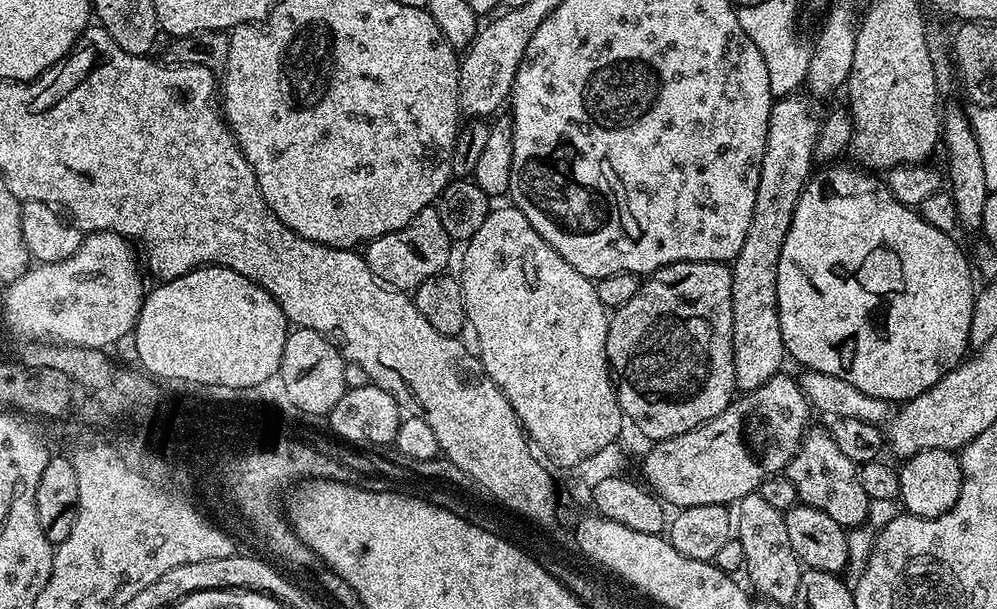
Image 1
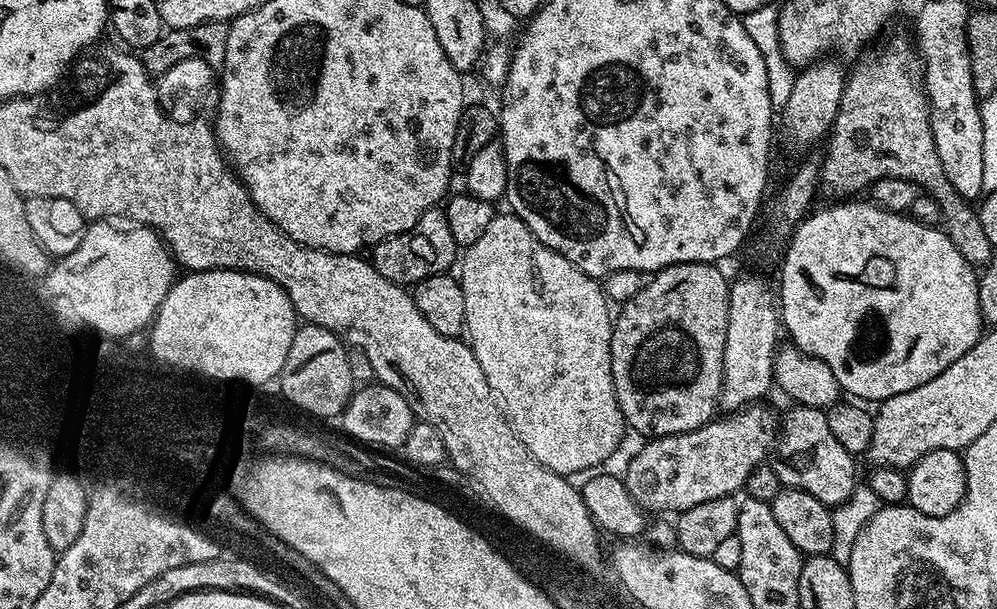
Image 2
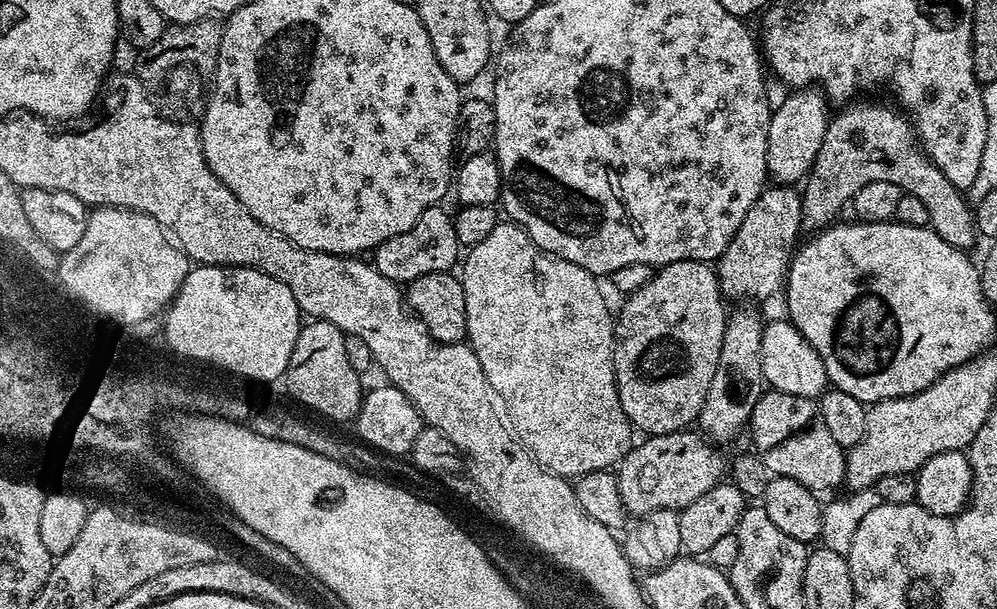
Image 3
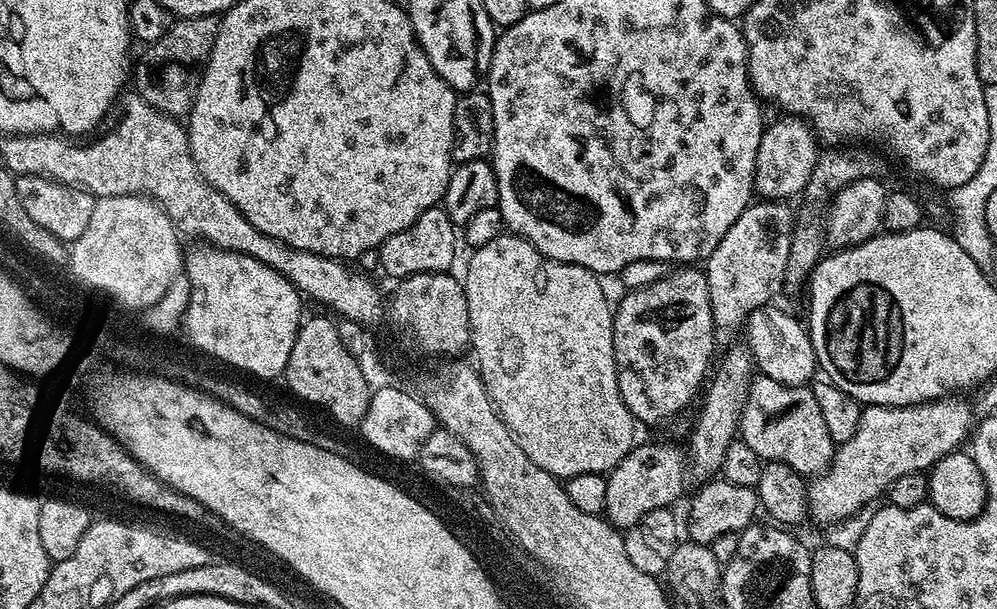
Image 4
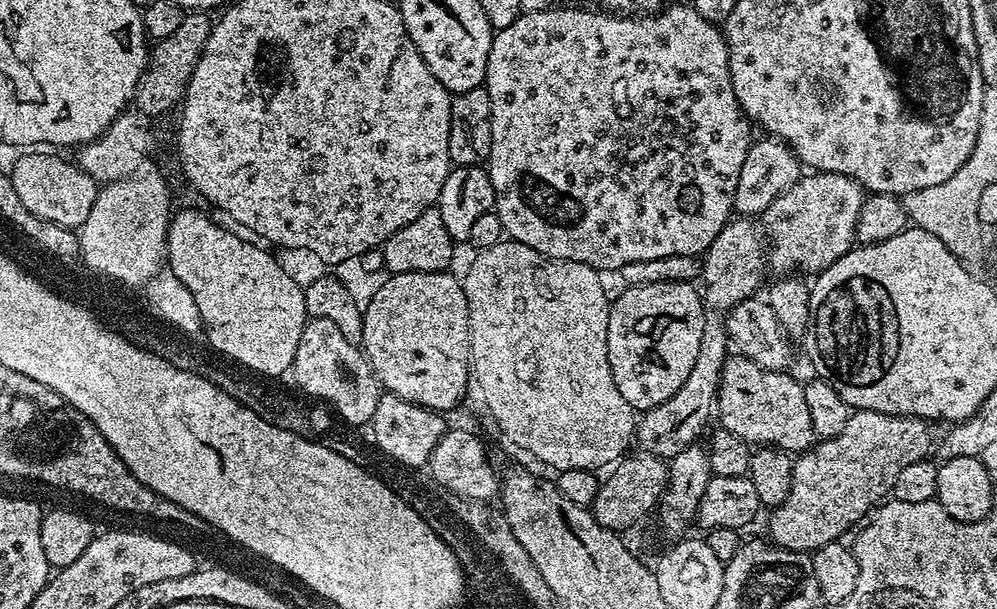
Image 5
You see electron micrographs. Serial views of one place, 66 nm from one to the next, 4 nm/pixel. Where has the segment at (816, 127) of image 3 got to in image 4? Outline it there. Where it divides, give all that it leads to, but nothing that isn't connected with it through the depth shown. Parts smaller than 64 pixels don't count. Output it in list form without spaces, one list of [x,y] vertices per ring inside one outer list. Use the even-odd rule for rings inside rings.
[[[787,114],[779,117],[765,127],[762,134],[762,142],[758,146],[758,158],[756,159],[756,182],[754,192],[761,201],[791,201],[791,196],[799,197],[803,193],[804,188],[810,182],[810,174],[816,165],[818,155],[818,137],[812,130],[812,125],[807,119],[797,118]]]

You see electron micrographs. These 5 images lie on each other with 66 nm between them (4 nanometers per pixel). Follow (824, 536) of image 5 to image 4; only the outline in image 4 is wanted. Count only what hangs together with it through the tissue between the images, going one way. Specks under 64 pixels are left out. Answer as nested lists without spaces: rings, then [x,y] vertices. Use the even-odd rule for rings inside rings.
[[[957,395],[944,397],[943,400],[931,400],[925,404],[910,406],[878,406],[869,404],[861,411],[858,430],[854,438],[839,445],[832,463],[819,476],[808,484],[808,513],[811,519],[820,524],[836,524],[839,520],[848,520],[855,512],[863,510],[867,504],[875,505],[876,499],[883,497],[888,488],[902,474],[915,472],[927,473],[942,457],[948,456],[961,447],[973,429],[972,408]]]

